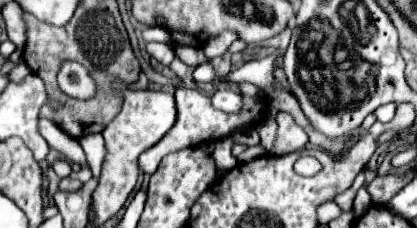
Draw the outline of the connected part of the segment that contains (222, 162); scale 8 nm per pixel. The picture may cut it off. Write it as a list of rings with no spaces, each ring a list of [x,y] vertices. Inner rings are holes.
[[[220,138],[220,140],[216,140],[216,150],[214,150],[214,154],[212,154],[212,158],[214,158],[214,162],[216,162],[216,170],[220,170],[220,172],[224,172],[224,170],[230,170],[232,166],[236,166],[238,164],[238,160],[234,158],[234,154],[232,154],[232,140],[230,138]]]

